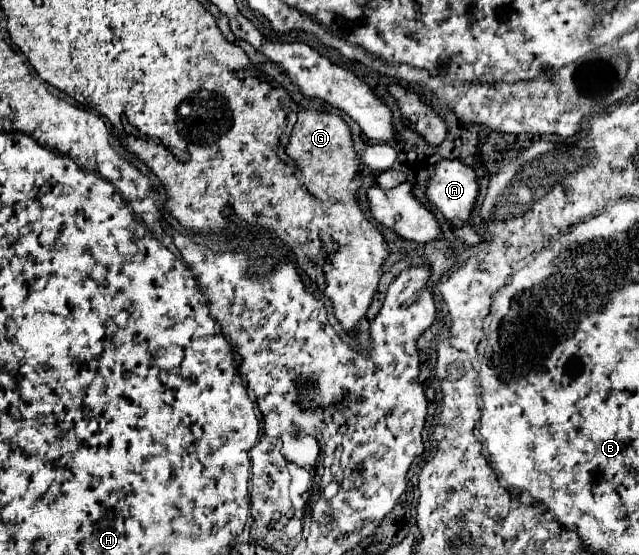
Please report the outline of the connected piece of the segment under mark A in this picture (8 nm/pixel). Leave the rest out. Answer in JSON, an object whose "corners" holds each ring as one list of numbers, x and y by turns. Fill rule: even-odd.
{"corners":[[443,160,437,164,427,184,429,200,445,214,447,220,469,220,479,192,479,178,473,168,459,160]]}

